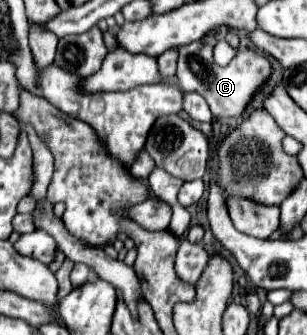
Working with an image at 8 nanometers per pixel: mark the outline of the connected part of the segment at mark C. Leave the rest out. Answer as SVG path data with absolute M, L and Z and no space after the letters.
M194 41L190 45L178 47L178 63L176 63L176 77L186 93L200 93L208 105L212 115L216 117L238 117L242 115L244 107L256 93L256 89L270 77L272 67L270 61L256 53L256 51L240 51L226 67L218 67L212 61L212 45Z

